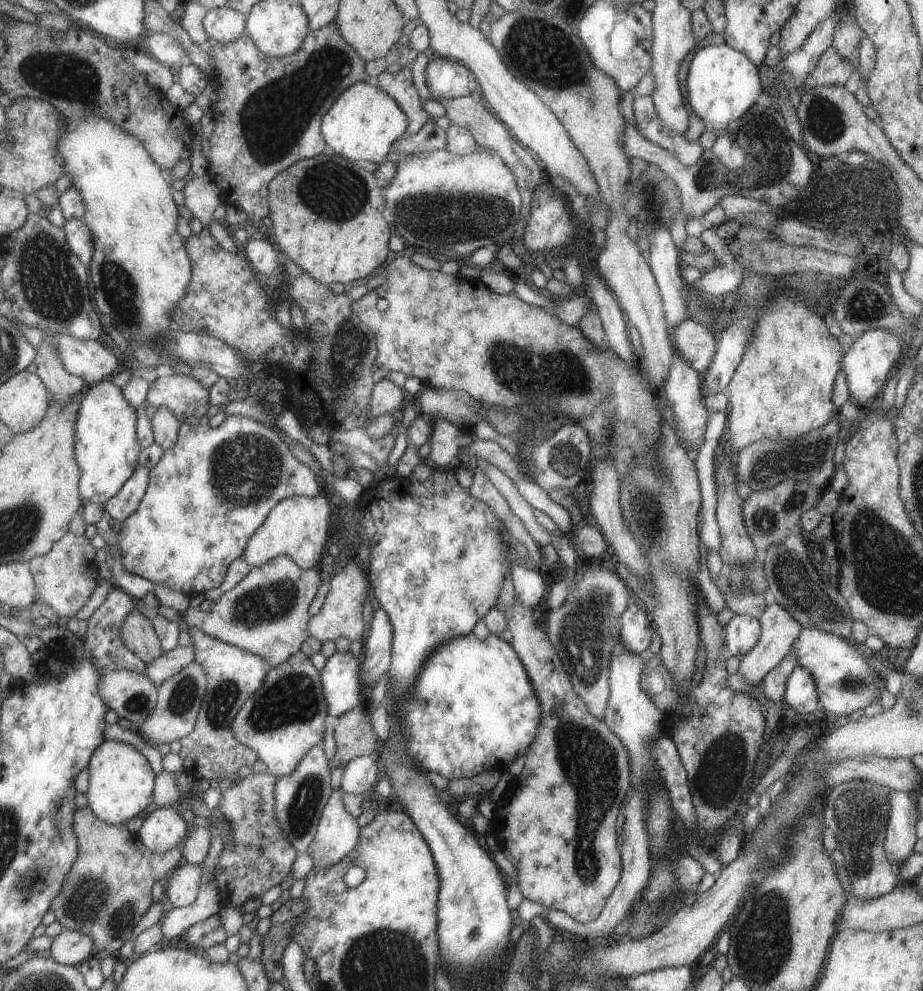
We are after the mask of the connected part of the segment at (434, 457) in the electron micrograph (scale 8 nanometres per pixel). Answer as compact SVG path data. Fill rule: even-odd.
M445 418L429 419L431 425L431 436L428 444L431 446L431 452L427 456L430 464L437 469L453 469L453 460L459 452L462 439L459 436L461 429L457 425L445 420Z

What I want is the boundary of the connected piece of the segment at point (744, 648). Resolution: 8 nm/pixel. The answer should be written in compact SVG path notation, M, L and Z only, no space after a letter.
M749 614L733 616L723 628L726 653L737 658L748 654L760 636L760 624Z

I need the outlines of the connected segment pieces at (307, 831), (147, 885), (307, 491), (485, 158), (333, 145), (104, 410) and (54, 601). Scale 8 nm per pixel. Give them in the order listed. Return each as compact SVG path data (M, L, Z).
M315 744L313 748L309 748L309 752L305 752L305 756L299 760L297 768L291 774L281 776L275 782L273 814L281 832L297 854L306 853L315 837L323 806L332 792L330 771L322 744Z
M85 807L76 809L73 832L77 836L77 858L63 884L61 892L51 900L49 909L62 929L78 931L93 938L93 952L119 951L130 940L132 930L152 906L151 887L183 862L180 846L169 852L151 853L131 834L125 823L106 824Z
M229 415L226 416L222 424L219 424L217 428L210 428L208 425L200 425L198 421L181 422L178 429L177 442L173 448L165 450L159 458L159 462L148 470L148 486L145 490L144 496L141 498L141 502L137 506L125 521L121 524L121 530L117 536L119 536L119 553L121 557L122 568L129 573L141 576L146 580L149 580L154 584L163 584L171 590L177 590L185 596L195 596L200 593L205 593L208 590L218 588L221 592L231 590L239 580L243 579L243 576L247 575L251 566L243 560L243 548L247 544L247 540L253 535L253 532L263 524L265 516L271 512L271 508L280 502L281 500L293 497L293 496L317 496L319 494L319 488L315 481L315 475L307 466L297 462L289 452L289 448L285 446L285 442L278 436L278 432L272 428L259 424L251 418L245 418L243 416Z
M446 149L435 150L433 152L423 152L420 154L407 155L401 160L396 160L395 164L395 174L393 178L387 182L387 186L382 188L383 201L385 200L385 206L387 210L383 212L382 216L385 218L385 222L391 228L394 234L399 234L403 238L404 244L409 248L425 248L427 250L438 250L447 249L455 256L461 255L462 257L471 256L473 250L477 250L481 247L496 249L503 245L505 242L509 242L509 238L513 236L515 232L515 224L519 222L519 218L522 219L522 215L519 214L519 188L517 188L517 180L513 176L513 172L507 168L505 162L499 158L497 152L491 152L491 150L480 149L474 151L472 154L456 156L455 154L450 154Z
M357 82L333 102L321 118L320 134L328 152L349 161L382 163L390 157L389 148L407 130L407 118L391 96L377 86Z
M103 379L84 388L75 418L73 451L79 468L78 492L83 502L105 505L138 466L136 407L121 396L121 388Z
M67 532L53 547L42 556L35 556L28 561L29 572L35 584L34 602L48 604L57 617L73 617L85 606L89 596L98 586L98 564L95 562L95 549L85 536L74 536Z

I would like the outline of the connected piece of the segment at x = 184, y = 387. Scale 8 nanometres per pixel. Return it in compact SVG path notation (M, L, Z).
M172 375L157 378L151 382L144 406L166 407L173 410L173 415L181 416L181 402L183 400L194 401L196 404L208 402L209 388L199 386L197 380L190 375Z

